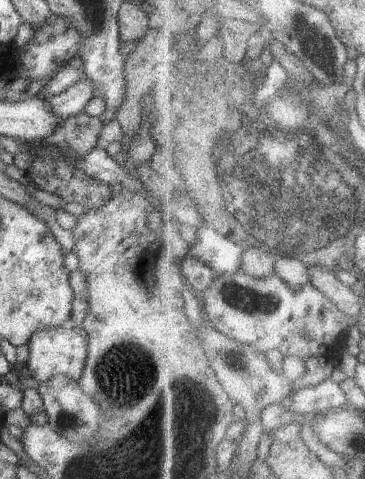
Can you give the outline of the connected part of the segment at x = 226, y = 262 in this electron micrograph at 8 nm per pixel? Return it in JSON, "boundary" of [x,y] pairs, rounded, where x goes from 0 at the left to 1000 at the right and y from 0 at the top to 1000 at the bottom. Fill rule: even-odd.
{"boundary":[[[564,472],[534,486],[526,509],[526,530],[559,543],[603,572],[663,566],[671,524],[660,509],[636,505],[597,480],[570,480]]]}

